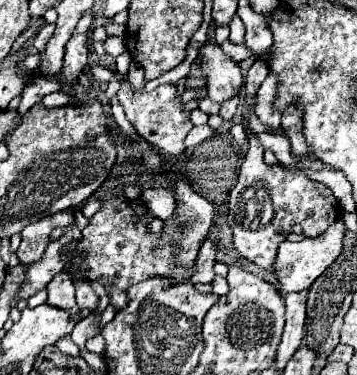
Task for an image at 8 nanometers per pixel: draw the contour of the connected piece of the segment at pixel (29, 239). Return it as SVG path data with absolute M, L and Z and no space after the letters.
M58 211L56 215L48 215L44 219L38 219L36 223L30 223L24 231L22 231L22 243L18 253L20 263L32 263L36 259L40 259L40 255L44 255L48 243L50 243L50 233L56 227L66 227L74 221L74 213L72 211Z

